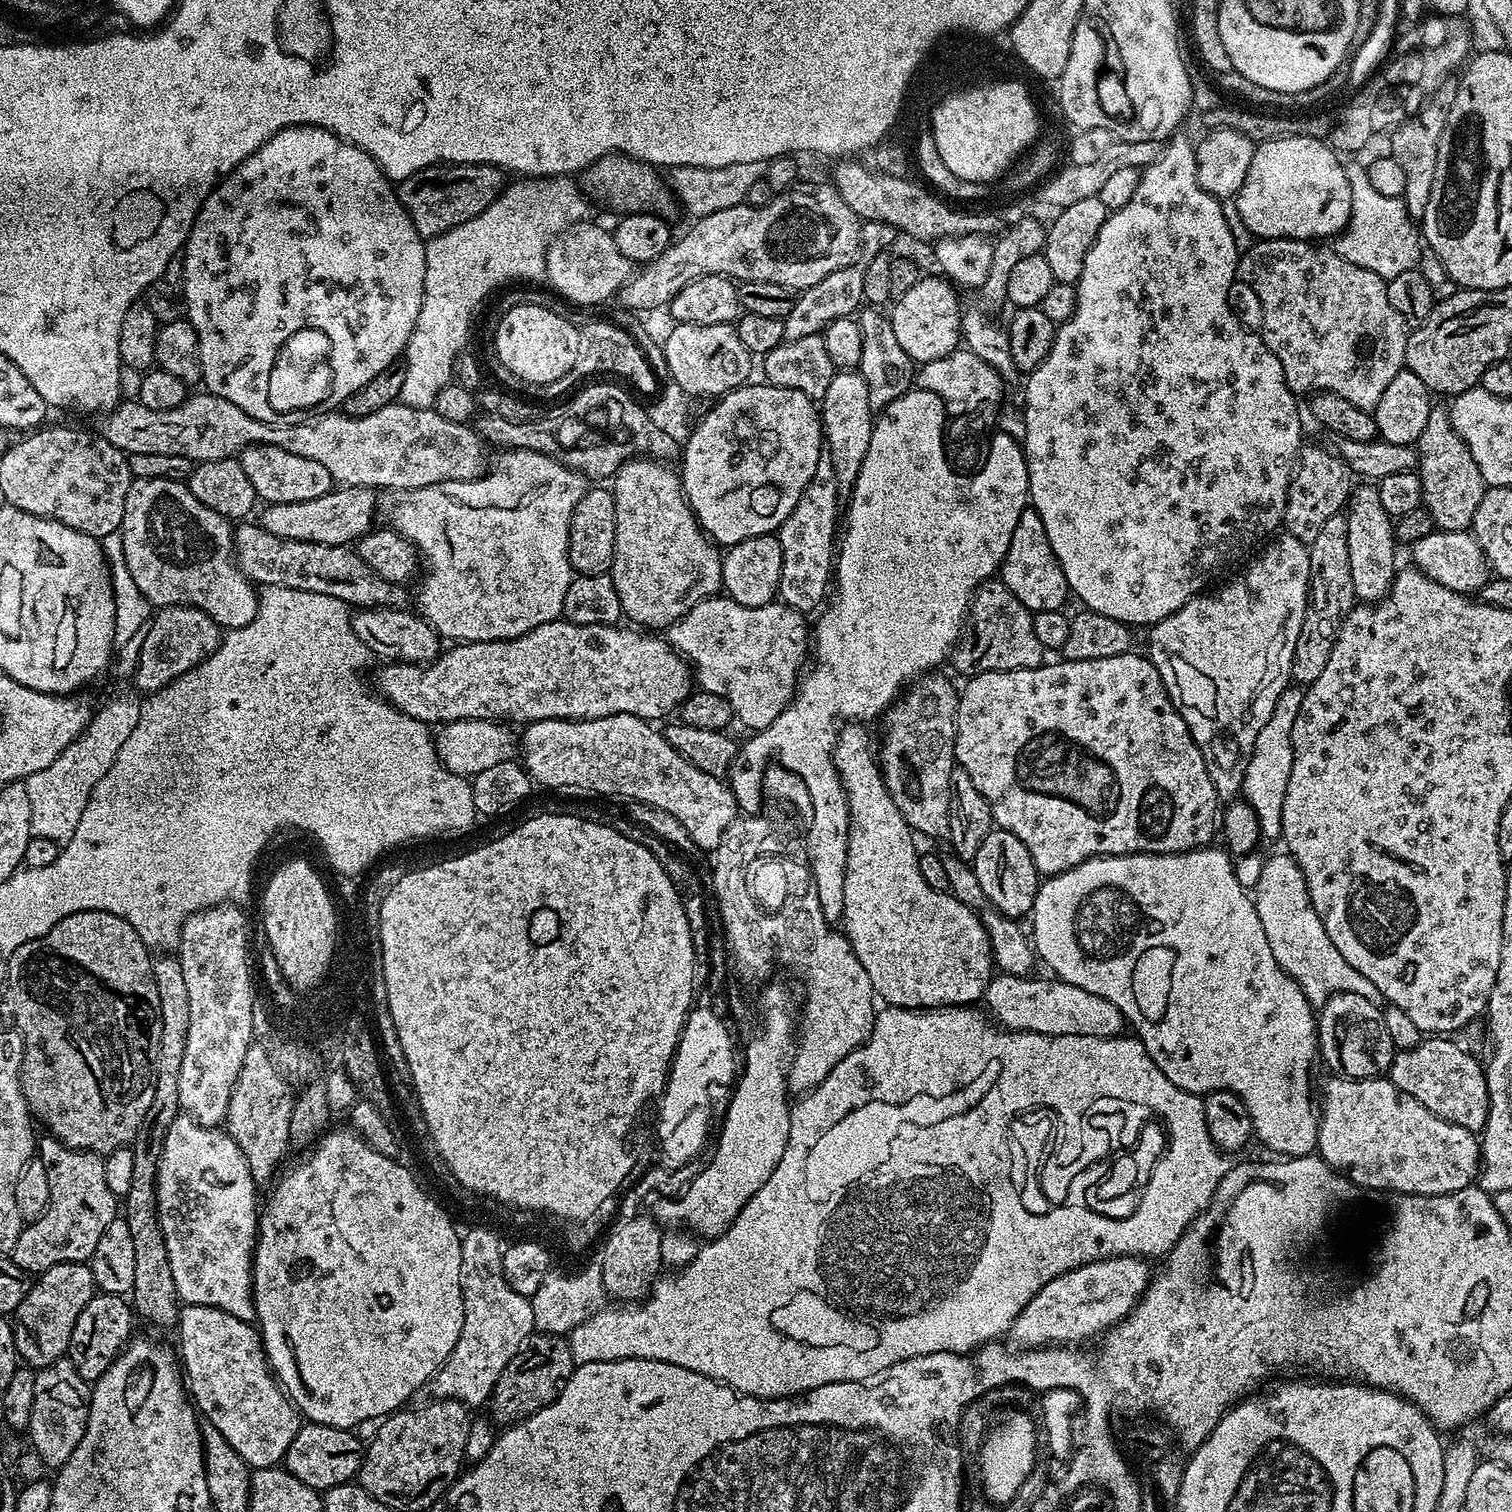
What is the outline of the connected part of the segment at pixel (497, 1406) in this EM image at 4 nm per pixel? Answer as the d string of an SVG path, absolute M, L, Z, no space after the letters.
M529 1336L520 1353L510 1362L510 1366L502 1370L502 1378L498 1378L494 1386L490 1401L491 1419L497 1425L511 1426L527 1420L548 1404L553 1404L572 1377L573 1367L572 1351L564 1336Z

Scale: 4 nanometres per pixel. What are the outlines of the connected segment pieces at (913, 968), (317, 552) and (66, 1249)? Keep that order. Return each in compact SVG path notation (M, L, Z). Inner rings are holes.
M848 722L839 729L836 749L832 751L832 761L836 767L837 774L840 775L840 783L844 785L844 795L848 798L848 853L842 857L844 864L844 925L843 931L846 933L848 941L852 943L854 954L858 962L870 974L873 993L877 997L884 999L885 1005L894 1008L910 1008L913 1010L927 1010L929 1008L951 1008L953 1006L972 1006L975 1000L979 1001L988 989L988 983L992 981L994 975L994 961L992 957L991 942L980 917L968 905L964 905L948 890L939 892L930 886L926 886L926 878L922 878L920 869L921 853L916 852L914 833L909 828L906 818L898 810L894 798L888 793L888 787L884 785L884 777L881 773L877 757L874 755L874 744L868 737L868 732L863 723Z
M240 522L234 528L234 557L241 572L248 577L249 580L255 582L260 586L271 586L277 584L283 588L297 588L298 590L310 590L318 594L330 594L334 598L343 600L349 606L355 606L357 609L363 610L365 608L404 608L407 605L407 600L410 600L410 592L408 596L408 588L403 584L391 584L386 582L386 578L378 578L378 574L374 574L374 570L370 570L370 566L366 566L366 562L360 560L359 554L351 547L344 544L319 544L316 541L300 541L300 540L285 540L282 537L276 537L273 533L268 533L265 528L261 527L259 523L248 524L252 522Z
M51 1134L45 1137L41 1144L39 1141L38 1158L42 1166L46 1166L46 1178L50 1178L50 1202L37 1220L21 1227L10 1253L12 1263L17 1264L26 1274L39 1274L50 1266L59 1264L91 1261L94 1250L98 1246L98 1238L106 1234L106 1226L110 1226L110 1222L118 1216L118 1197L110 1190L110 1186L106 1186L104 1160L97 1153L69 1148L67 1144L60 1143Z

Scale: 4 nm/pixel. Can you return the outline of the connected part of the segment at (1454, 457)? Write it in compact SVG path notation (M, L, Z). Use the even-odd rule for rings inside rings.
M1439 406L1432 407L1426 418L1426 426L1422 426L1422 434L1418 441L1418 471L1424 487L1423 507L1432 515L1433 525L1442 532L1462 532L1471 529L1478 502L1482 502L1486 491L1484 476L1480 472L1478 462L1474 462L1474 454L1468 449L1467 439L1456 433L1451 414Z

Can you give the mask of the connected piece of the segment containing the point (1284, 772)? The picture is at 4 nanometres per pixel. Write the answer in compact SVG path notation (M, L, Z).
M1291 686L1276 700L1268 721L1259 725L1256 741L1250 754L1250 762L1246 766L1242 796L1254 810L1260 823L1260 835L1265 841L1281 839L1282 802L1286 798L1286 782L1290 782L1292 769L1292 731L1298 718L1298 710L1302 710L1302 698L1305 689Z

